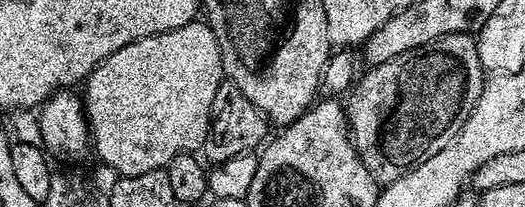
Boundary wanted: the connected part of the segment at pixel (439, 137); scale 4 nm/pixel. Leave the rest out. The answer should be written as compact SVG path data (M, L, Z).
M469 33L444 35L424 47L404 51L396 55L396 59L388 59L388 63L367 68L357 78L349 94L350 105L348 101L345 110L356 151L375 181L389 183L400 179L408 175L408 171L420 167L420 163L432 159L436 151L444 151L444 147L456 139L464 123L468 123L468 115L472 115L480 99L482 79L478 43Z

